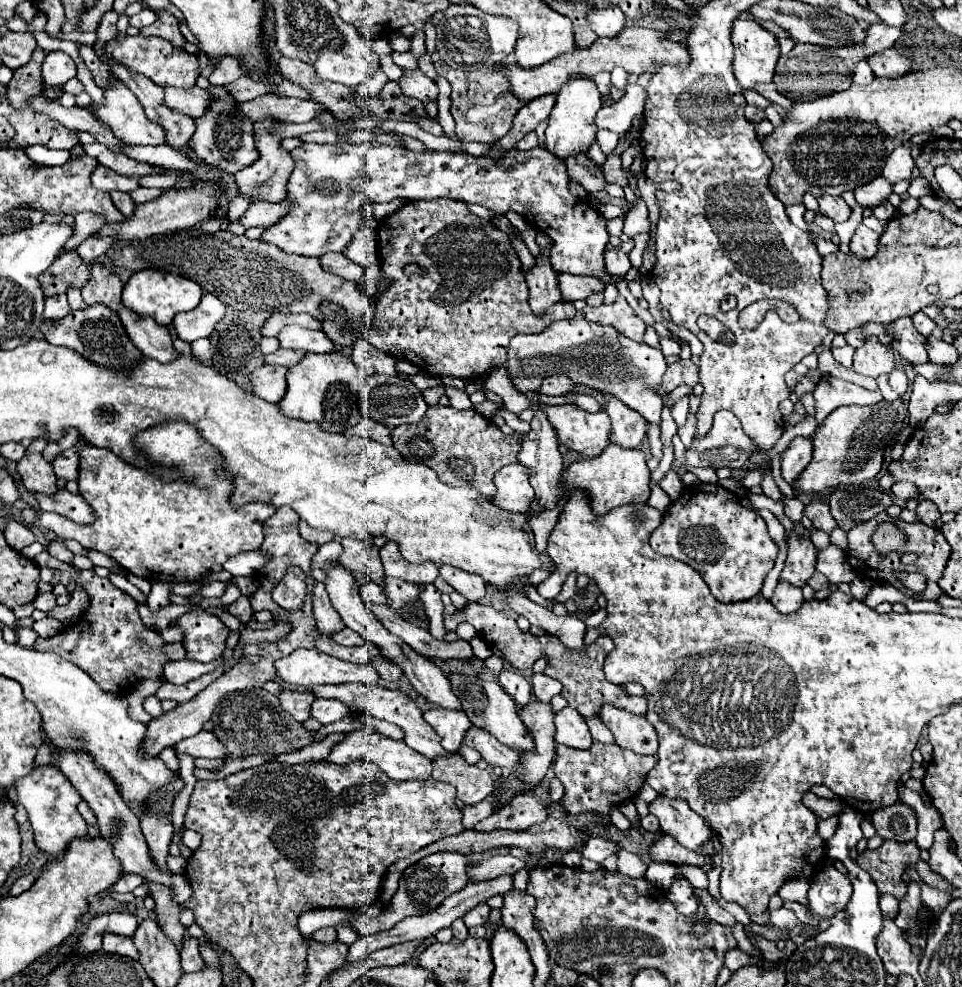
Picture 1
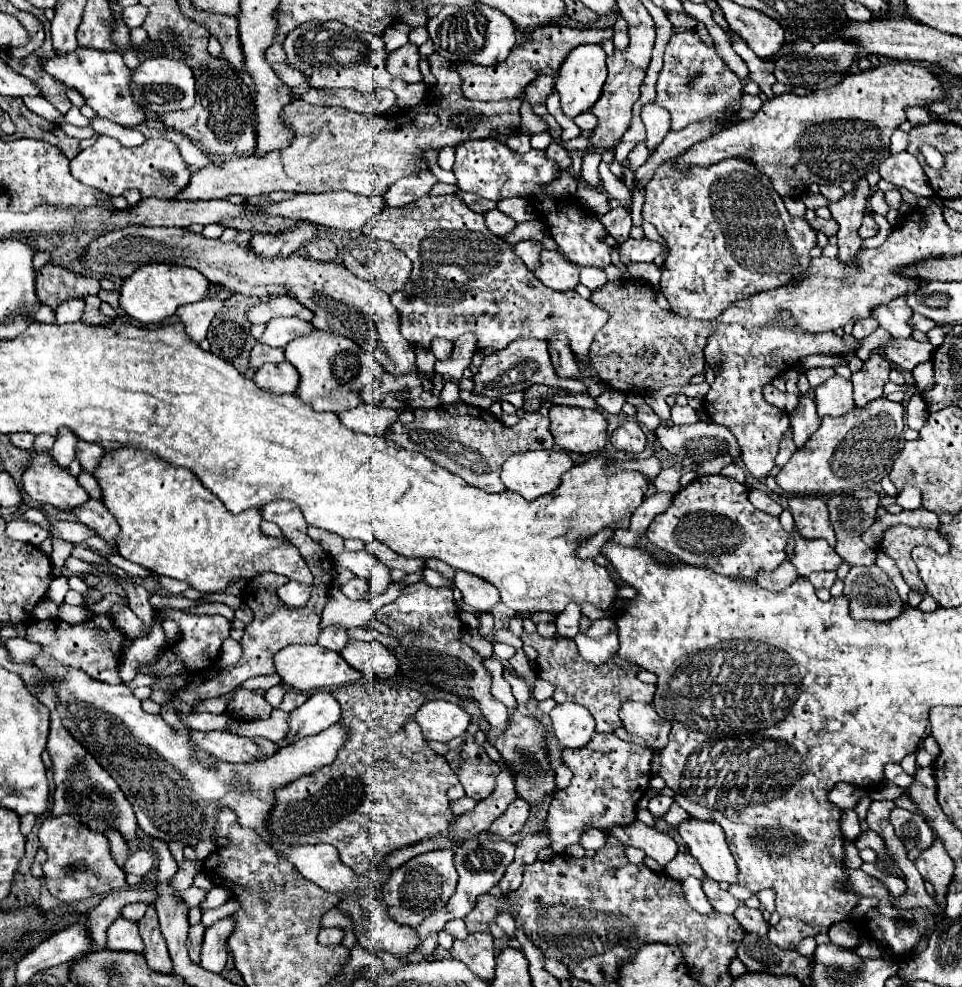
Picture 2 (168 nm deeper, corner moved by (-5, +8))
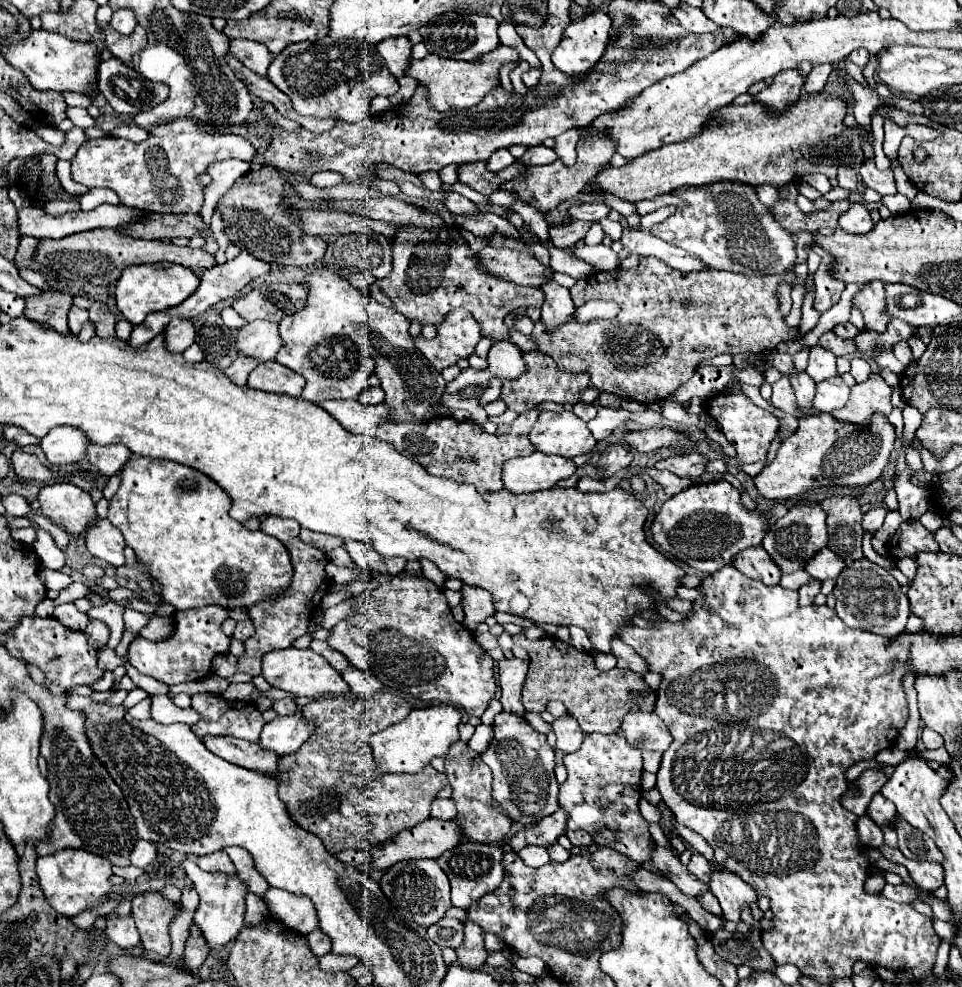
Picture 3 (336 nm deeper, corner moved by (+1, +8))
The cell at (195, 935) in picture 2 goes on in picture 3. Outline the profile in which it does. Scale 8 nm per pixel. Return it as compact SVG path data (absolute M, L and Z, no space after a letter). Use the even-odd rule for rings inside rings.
M191 925L189 937L187 937L187 943L185 943L185 955L183 955L185 965L189 969L197 971L203 965L207 953L209 953L209 949L205 945L205 939L201 937L201 931L197 929L197 925Z

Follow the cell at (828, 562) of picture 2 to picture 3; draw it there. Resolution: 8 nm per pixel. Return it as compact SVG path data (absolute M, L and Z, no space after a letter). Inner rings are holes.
M821 549L821 553L817 553L815 557L811 557L809 561L805 561L805 571L819 579L819 581L825 581L825 579L835 579L841 571L843 571L845 563L843 559L839 559L831 549Z

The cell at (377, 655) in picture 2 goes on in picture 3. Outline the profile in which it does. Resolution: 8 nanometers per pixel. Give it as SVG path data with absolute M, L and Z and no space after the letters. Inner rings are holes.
M349 665L343 673L343 679L349 683L351 691L357 695L357 697L371 697L373 693L377 693L383 685L371 677L367 671L363 669L357 669L355 665Z

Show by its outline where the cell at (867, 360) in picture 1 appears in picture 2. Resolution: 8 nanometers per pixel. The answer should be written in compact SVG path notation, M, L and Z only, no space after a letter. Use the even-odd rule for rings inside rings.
M871 353L859 373L853 373L853 391L855 391L855 407L861 409L869 401L883 397L883 387L889 381L891 363L879 353Z

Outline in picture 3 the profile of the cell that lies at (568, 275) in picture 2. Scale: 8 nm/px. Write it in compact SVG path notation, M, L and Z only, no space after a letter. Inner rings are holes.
M485 247L479 251L479 261L495 277L505 277L517 285L541 287L553 279L551 267L537 261L533 253L521 253L507 247Z

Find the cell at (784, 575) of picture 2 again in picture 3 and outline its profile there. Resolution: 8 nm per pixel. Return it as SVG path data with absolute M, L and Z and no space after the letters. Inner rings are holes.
M753 547L753 549L741 551L733 559L733 567L739 569L741 573L745 573L747 577L761 581L765 585L779 585L779 579L783 575L777 569L777 563L769 557L769 553L763 547Z

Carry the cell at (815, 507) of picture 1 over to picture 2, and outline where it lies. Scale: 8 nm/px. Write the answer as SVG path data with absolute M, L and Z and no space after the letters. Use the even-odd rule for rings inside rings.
M791 497L789 503L797 533L803 539L827 539L829 545L835 545L835 533L829 523L827 505L821 497Z

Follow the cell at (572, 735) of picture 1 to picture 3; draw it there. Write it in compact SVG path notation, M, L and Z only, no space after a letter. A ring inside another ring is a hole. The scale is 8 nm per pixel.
M563 715L551 723L555 735L557 735L557 749L563 753L573 753L573 743L581 743L585 739L585 733L577 725L575 717Z

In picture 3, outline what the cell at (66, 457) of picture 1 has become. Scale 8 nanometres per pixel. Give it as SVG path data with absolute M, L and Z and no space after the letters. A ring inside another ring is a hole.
M89 445L87 449L87 461L105 477L119 473L129 457L131 451L125 445Z

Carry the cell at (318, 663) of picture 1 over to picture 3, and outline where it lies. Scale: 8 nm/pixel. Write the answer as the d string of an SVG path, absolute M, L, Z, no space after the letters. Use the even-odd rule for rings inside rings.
M281 649L271 651L263 657L263 673L261 673L271 687L285 689L297 697L317 697L317 695L345 695L349 685L345 685L341 673L327 663L325 657L317 655L311 649Z

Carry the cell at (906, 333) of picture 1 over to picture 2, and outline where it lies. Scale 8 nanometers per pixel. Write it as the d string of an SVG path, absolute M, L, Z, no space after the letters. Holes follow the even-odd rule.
M897 297L891 303L879 305L877 309L873 309L873 317L879 321L879 327L889 331L897 339L911 337L911 331L913 331L909 327L911 315L913 315L913 311L907 307L905 297Z

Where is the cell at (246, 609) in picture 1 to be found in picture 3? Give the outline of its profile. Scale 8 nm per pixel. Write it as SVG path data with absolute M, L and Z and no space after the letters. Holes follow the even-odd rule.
M243 619L243 621L239 621L239 623L237 623L237 627L235 627L235 633L233 633L233 637L237 637L237 639L245 641L245 639L249 639L249 637L251 637L253 633L255 633L253 621L251 621L251 619Z

